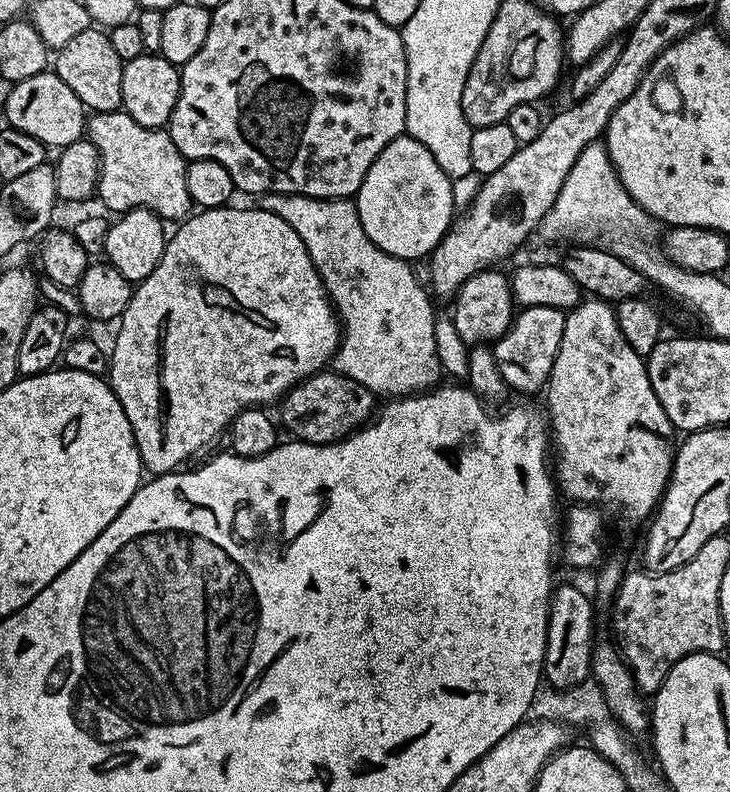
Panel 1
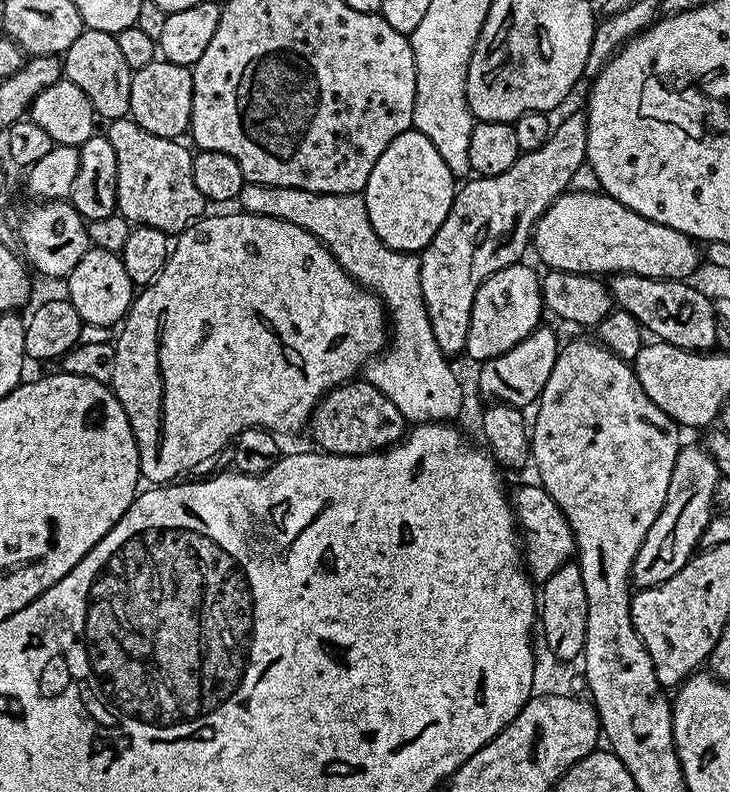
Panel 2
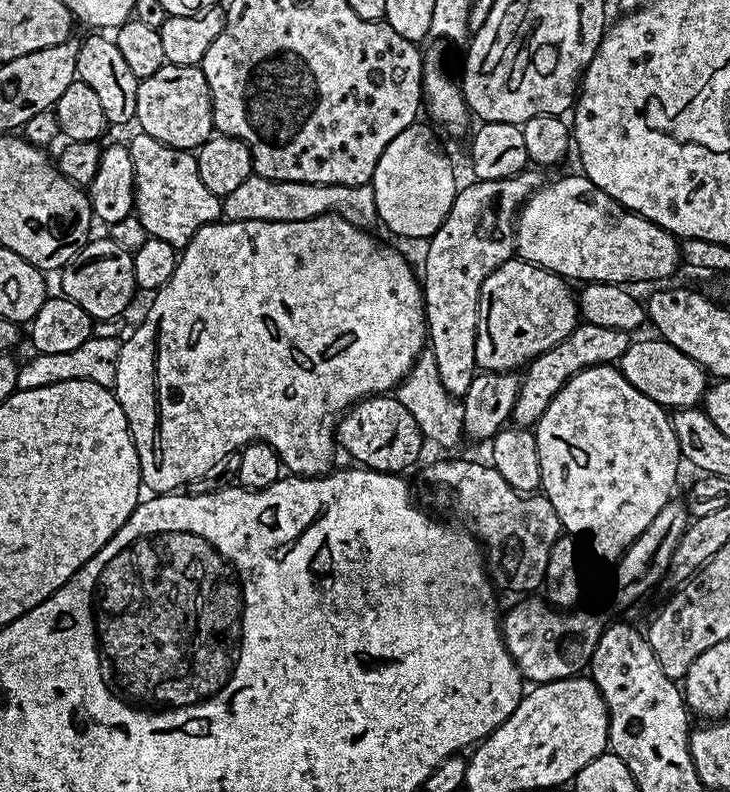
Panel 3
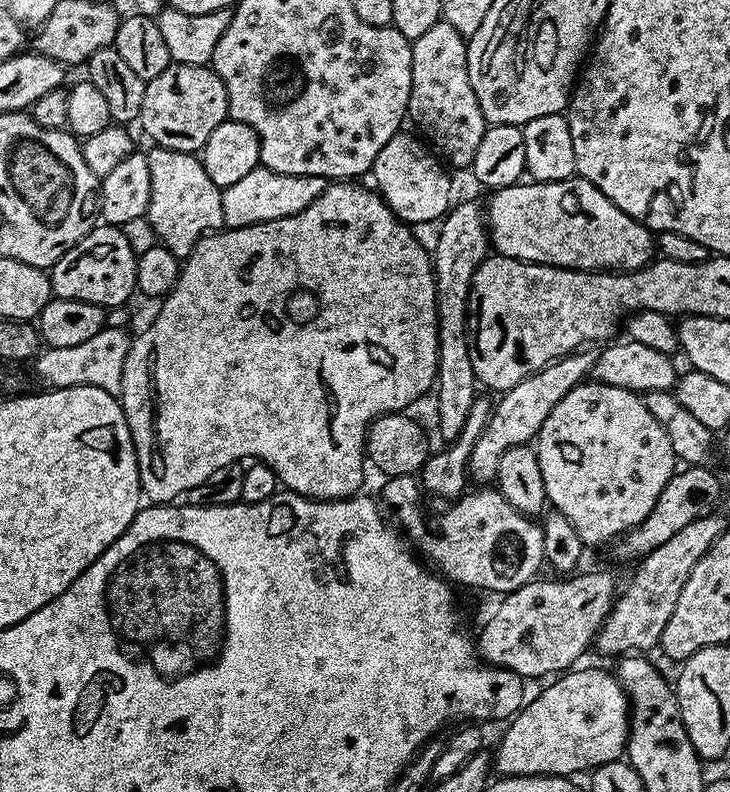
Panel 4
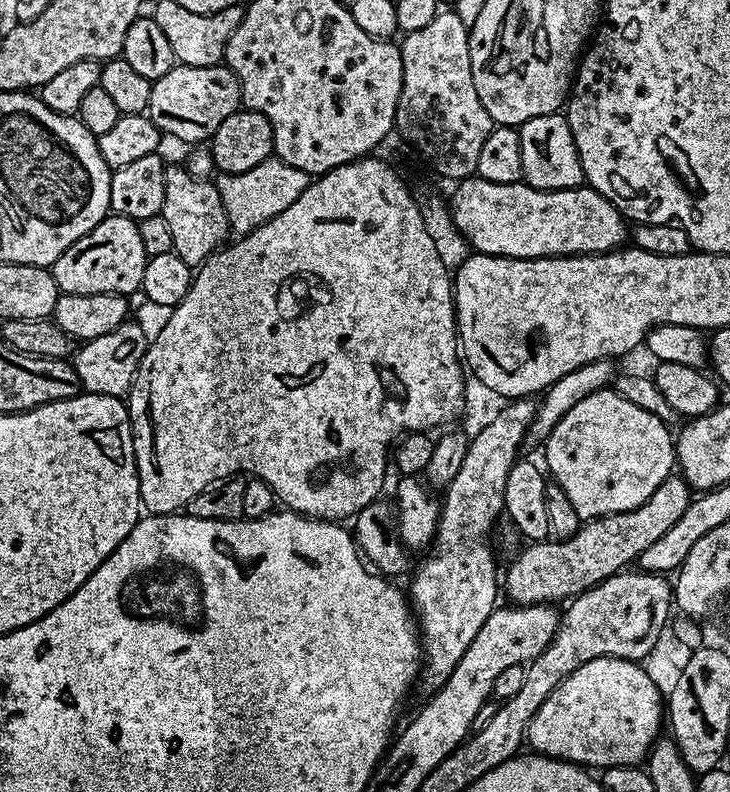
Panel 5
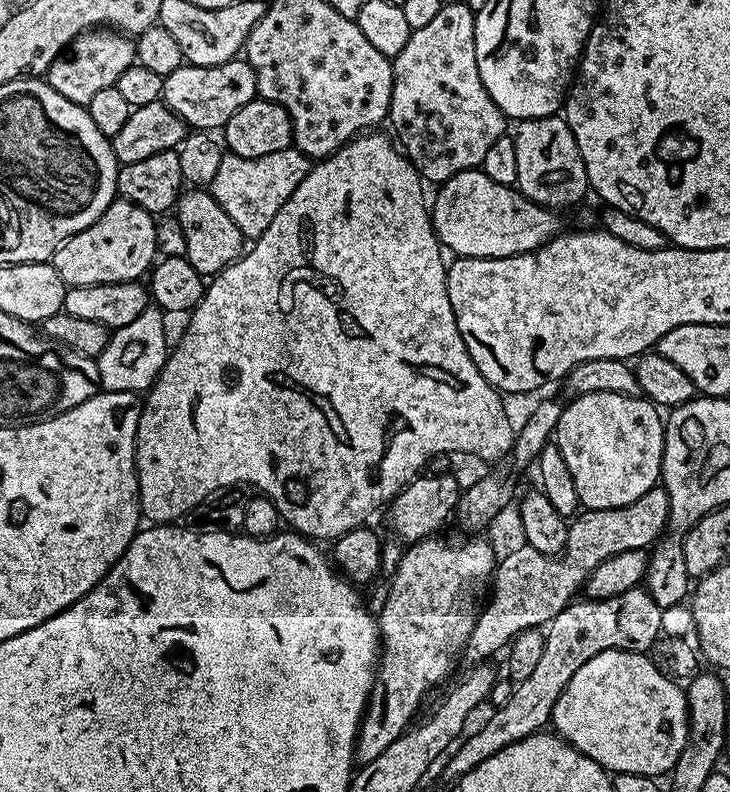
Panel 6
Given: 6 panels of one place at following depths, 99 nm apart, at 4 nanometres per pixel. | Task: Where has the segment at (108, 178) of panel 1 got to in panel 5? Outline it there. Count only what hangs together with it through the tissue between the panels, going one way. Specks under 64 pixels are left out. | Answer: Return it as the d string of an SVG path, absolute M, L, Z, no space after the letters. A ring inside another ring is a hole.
M169 166L166 170L166 202L162 215L173 238L172 251L187 264L203 264L213 252L225 247L229 239L228 215L215 183L211 179L208 181L200 176L191 176L184 168Z

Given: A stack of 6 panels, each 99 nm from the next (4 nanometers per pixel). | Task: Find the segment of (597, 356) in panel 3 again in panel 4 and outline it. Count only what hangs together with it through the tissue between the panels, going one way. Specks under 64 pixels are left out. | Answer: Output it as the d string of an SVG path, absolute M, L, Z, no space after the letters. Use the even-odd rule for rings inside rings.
M580 355L561 356L559 360L552 361L540 371L531 373L525 380L518 382L518 386L503 393L497 399L500 401L495 401L488 425L481 437L474 443L473 454L468 460L467 471L473 477L476 475L482 480L480 482L491 481L499 466L499 460L507 451L520 445L527 445L537 439L540 428L546 422L546 418L550 418L554 406L558 406L561 398L587 377L584 376L587 372L589 375L590 360Z

